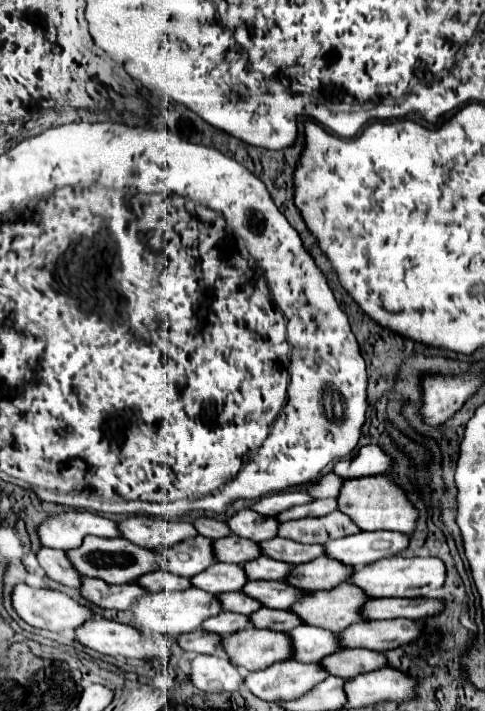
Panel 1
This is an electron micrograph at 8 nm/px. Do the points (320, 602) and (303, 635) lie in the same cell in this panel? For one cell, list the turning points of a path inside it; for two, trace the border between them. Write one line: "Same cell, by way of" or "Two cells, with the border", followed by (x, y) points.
Two cells, with the border (303, 623), (310, 626), (319, 626), (320, 628), (339, 633)

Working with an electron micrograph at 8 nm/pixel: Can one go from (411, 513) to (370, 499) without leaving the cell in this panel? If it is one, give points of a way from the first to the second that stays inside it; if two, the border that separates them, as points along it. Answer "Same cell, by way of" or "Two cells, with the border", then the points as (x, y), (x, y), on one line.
Same cell, by way of (391, 504)

